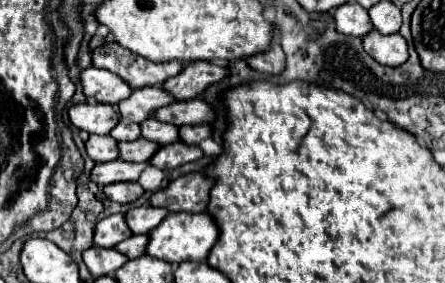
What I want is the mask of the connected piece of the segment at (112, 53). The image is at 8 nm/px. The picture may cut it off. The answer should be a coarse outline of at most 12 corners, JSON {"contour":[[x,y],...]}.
{"contour":[[117,43],[97,47],[95,67],[119,75],[133,89],[161,85],[183,65],[151,63]]}

